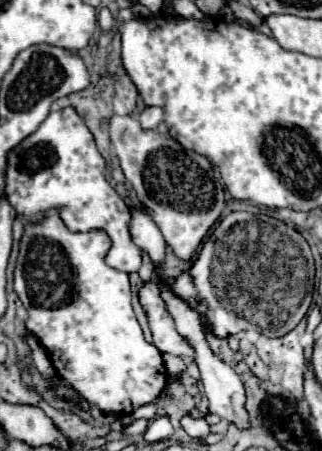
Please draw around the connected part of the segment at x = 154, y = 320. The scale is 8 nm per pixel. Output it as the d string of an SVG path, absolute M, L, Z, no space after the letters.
M155 281L145 283L145 287L139 291L139 297L141 297L141 305L145 307L147 317L149 317L149 327L153 333L153 345L161 353L171 353L177 357L193 355L187 341L173 327L173 319L167 313L165 303L161 301L159 285Z

